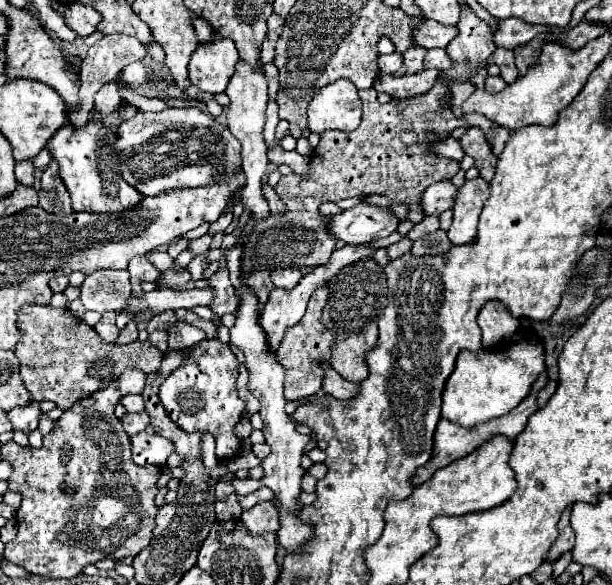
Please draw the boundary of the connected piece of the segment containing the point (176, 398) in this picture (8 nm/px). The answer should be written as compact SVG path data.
M204 339L192 347L192 355L186 359L186 363L172 371L172 375L168 375L160 387L160 401L168 417L182 431L210 431L216 439L218 459L232 459L240 451L240 441L232 431L244 413L244 401L236 391L236 377L238 359L230 347L218 339Z

